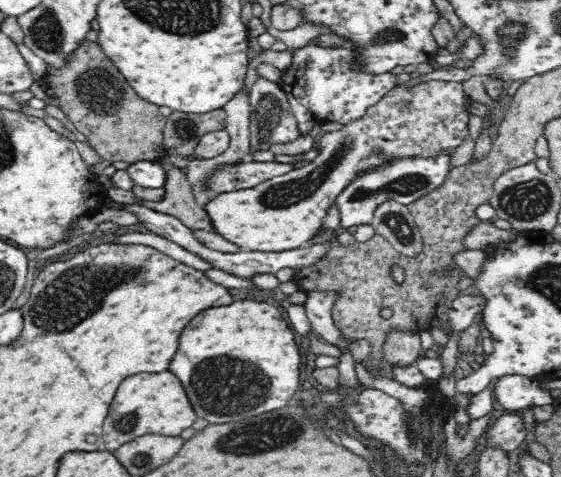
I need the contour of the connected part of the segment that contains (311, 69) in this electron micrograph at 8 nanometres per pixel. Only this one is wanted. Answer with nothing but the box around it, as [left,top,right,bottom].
[281,38,400,137]

